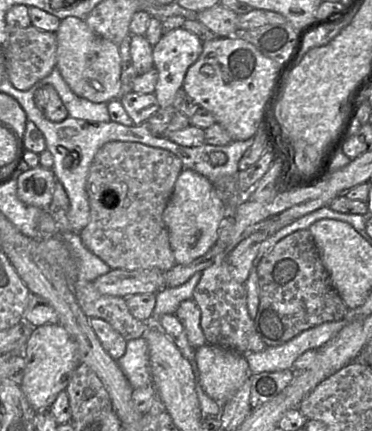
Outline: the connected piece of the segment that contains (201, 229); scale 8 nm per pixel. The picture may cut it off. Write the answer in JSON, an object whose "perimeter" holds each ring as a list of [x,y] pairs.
{"perimeter":[[[183,169],[176,179],[170,200],[162,214],[167,228],[175,264],[189,264],[204,255],[216,242],[222,223],[227,219],[227,209],[220,194],[204,176]]]}

